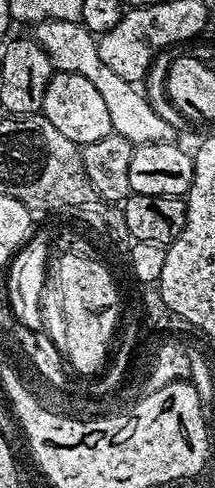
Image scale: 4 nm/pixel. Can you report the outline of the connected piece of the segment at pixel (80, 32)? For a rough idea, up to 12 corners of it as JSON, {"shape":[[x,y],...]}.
{"shape":[[49,18],[32,41],[54,71],[103,98],[113,134],[172,143],[173,126],[97,52],[85,26]]}

